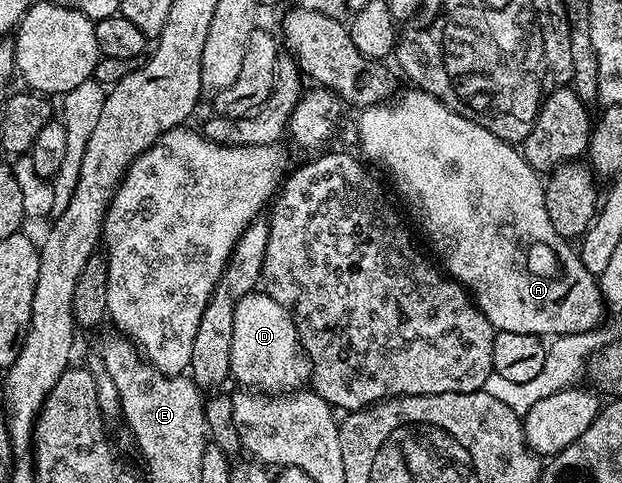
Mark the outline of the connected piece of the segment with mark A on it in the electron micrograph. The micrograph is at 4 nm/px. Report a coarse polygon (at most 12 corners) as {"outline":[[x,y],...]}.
{"outline":[[424,90],[359,111],[493,331],[585,334],[599,281],[513,143]]}

